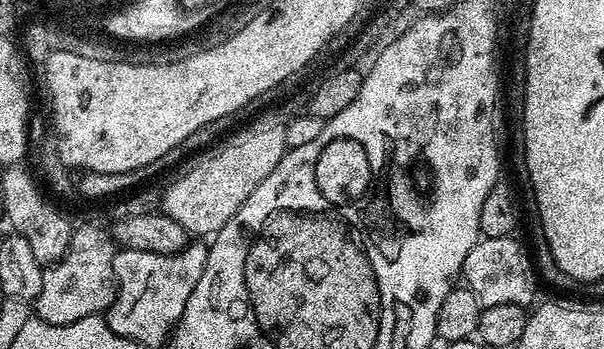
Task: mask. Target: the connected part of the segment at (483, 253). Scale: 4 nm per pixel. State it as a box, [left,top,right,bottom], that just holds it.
[461,235,536,307]

